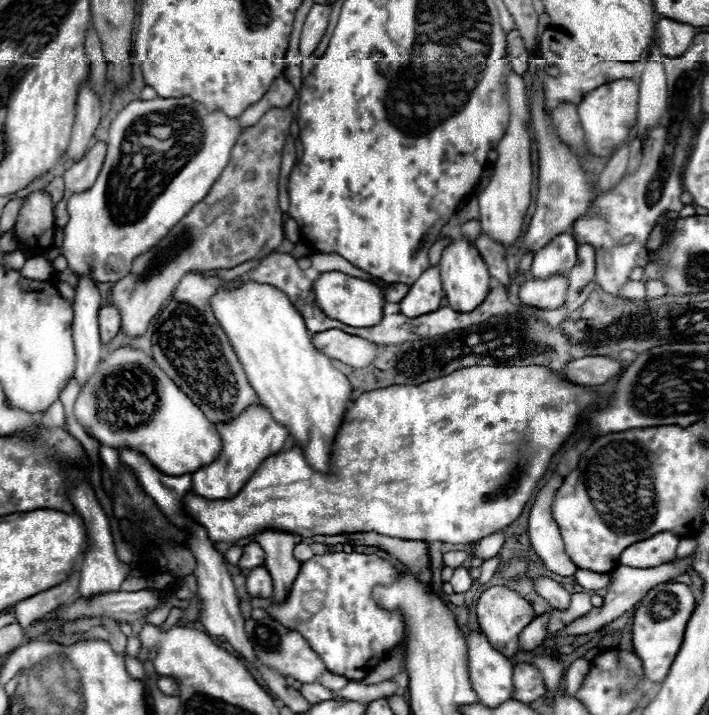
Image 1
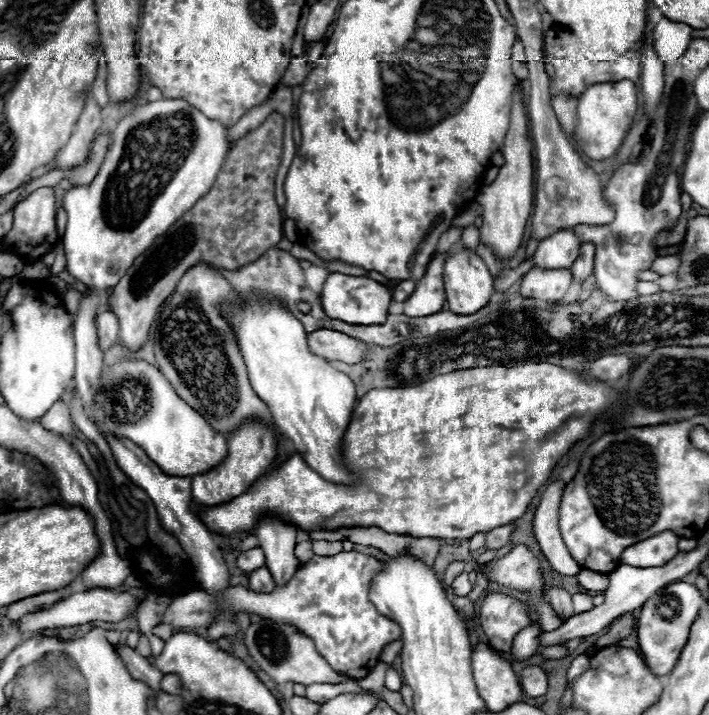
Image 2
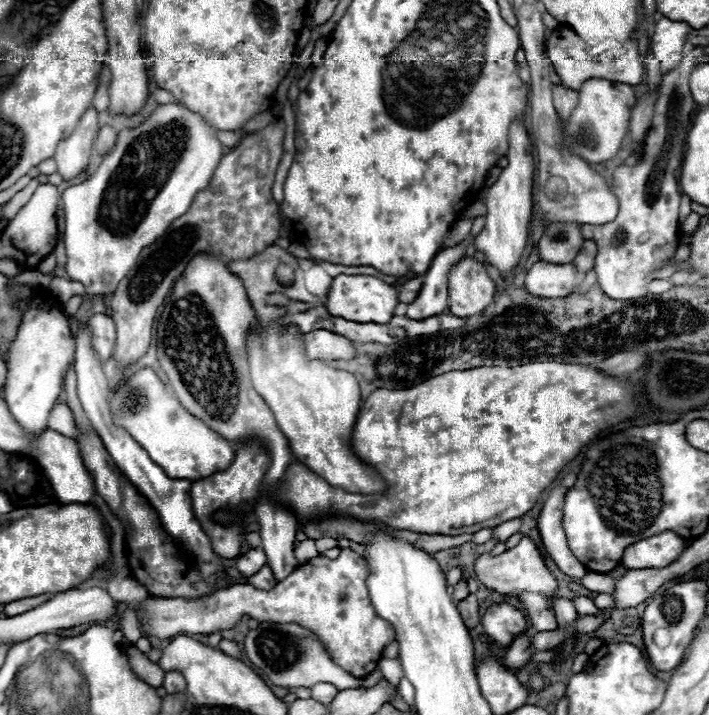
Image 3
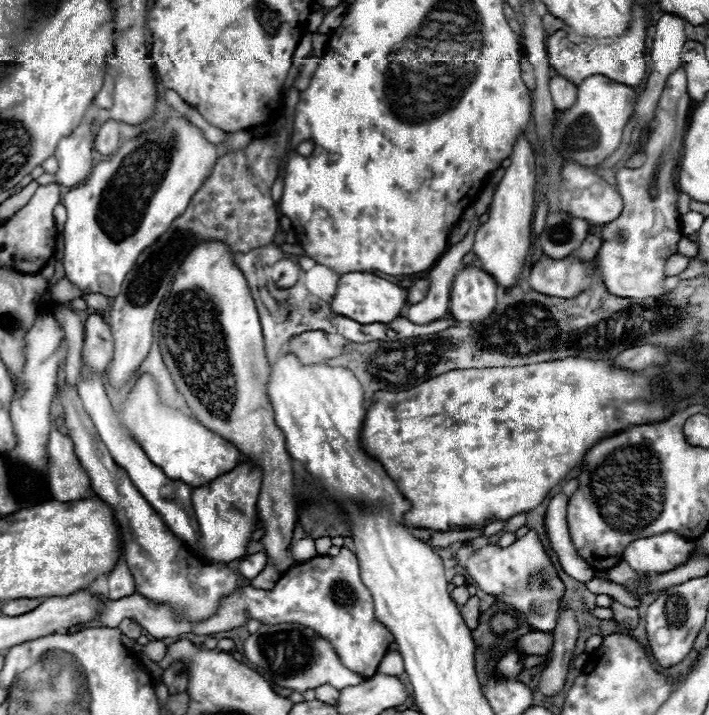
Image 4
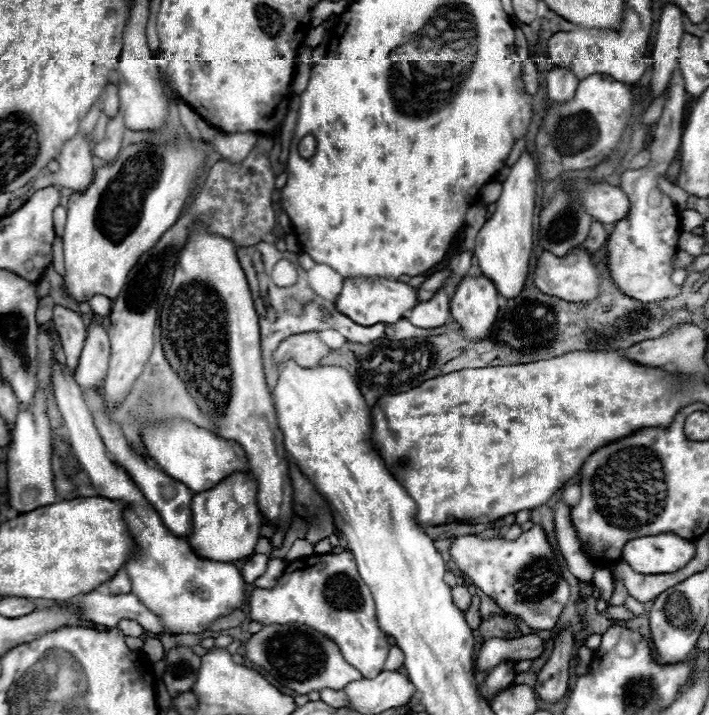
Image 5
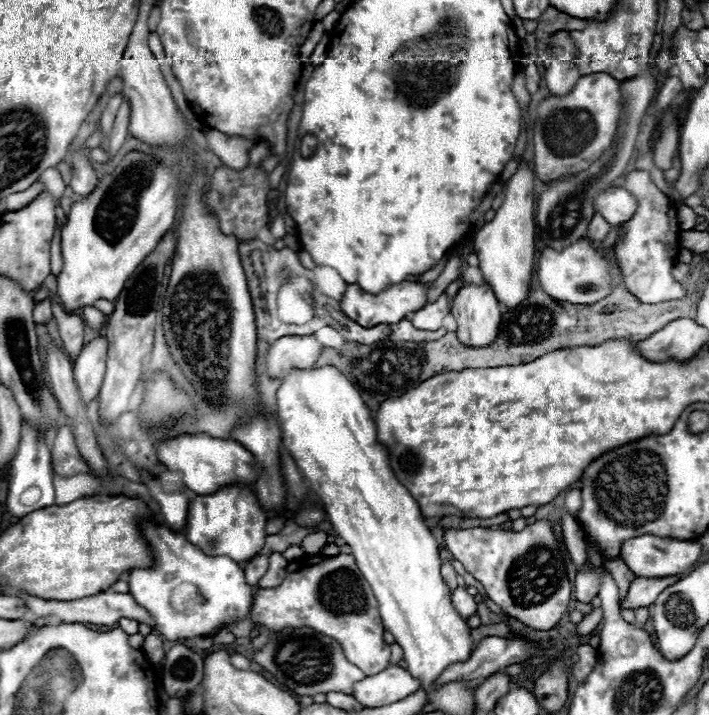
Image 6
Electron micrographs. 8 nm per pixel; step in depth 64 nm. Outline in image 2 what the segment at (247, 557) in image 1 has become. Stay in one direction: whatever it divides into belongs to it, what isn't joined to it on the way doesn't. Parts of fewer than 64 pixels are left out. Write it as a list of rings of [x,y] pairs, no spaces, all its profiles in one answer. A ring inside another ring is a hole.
[[[252,548],[252,550],[246,550],[238,556],[236,560],[238,568],[244,570],[244,572],[254,572],[256,568],[262,568],[264,566],[264,552],[260,548]]]

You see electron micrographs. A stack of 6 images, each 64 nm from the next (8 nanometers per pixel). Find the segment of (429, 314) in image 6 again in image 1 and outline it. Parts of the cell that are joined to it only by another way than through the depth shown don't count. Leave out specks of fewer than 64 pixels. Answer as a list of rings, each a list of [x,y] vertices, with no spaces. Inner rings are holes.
[[[428,268],[408,290],[408,294],[398,302],[400,312],[408,318],[416,318],[428,312],[434,312],[442,306],[444,290],[440,282],[440,270]]]

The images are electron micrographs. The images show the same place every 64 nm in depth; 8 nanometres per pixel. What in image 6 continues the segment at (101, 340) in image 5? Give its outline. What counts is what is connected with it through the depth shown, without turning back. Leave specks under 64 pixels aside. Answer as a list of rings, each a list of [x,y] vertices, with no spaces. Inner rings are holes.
[[[96,334],[80,352],[74,362],[74,380],[78,384],[82,400],[88,404],[98,396],[108,358],[108,340],[104,334]]]

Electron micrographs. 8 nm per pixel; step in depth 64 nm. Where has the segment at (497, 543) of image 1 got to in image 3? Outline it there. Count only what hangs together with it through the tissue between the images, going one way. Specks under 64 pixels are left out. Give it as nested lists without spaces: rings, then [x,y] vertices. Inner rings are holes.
[[[516,518],[516,520],[508,520],[508,522],[504,522],[504,524],[500,524],[500,526],[494,528],[492,538],[494,538],[496,542],[506,542],[512,534],[518,532],[518,528],[520,528],[520,518]]]

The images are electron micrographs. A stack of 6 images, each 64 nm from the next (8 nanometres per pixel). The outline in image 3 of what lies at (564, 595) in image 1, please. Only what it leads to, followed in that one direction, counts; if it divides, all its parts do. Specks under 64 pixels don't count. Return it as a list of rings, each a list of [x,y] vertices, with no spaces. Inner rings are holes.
[[[562,596],[554,598],[554,614],[556,614],[556,620],[558,620],[558,628],[570,626],[572,620],[576,620],[576,616],[578,616],[572,600],[562,598]]]

